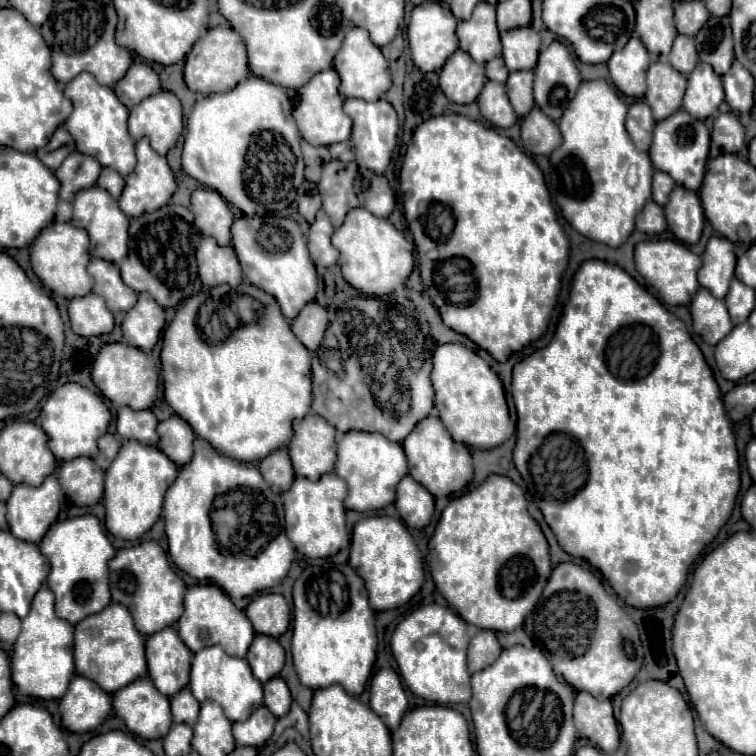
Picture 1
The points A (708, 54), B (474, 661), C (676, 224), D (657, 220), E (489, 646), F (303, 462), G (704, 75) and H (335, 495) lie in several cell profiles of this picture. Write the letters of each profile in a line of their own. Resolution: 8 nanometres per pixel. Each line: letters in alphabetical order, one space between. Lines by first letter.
A
B E
C
D
F
G
H

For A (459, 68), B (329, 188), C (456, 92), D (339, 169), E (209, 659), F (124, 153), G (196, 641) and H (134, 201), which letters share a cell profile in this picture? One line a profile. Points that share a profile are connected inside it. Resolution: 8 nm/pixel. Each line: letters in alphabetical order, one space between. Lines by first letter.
A C
B D
E
F
G
H

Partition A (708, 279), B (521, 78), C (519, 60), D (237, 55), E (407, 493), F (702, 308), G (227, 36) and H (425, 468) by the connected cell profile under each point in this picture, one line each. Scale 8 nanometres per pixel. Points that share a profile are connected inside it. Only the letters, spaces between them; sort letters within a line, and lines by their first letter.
A
B
C
D G
E
F
H

